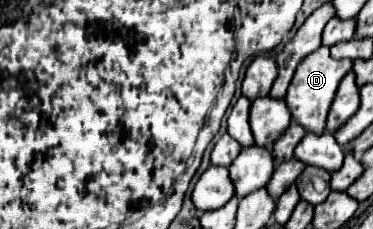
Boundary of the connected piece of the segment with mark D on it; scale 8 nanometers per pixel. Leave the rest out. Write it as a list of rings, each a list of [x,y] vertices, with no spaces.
[[[321,46],[319,50],[315,50],[311,56],[307,56],[307,60],[303,60],[303,64],[299,64],[299,68],[295,70],[295,80],[291,80],[291,88],[285,96],[285,104],[291,112],[291,118],[305,130],[311,134],[323,134],[325,130],[325,118],[329,112],[329,106],[333,102],[333,96],[337,92],[339,80],[351,70],[351,60],[333,60],[329,56],[329,48]]]

